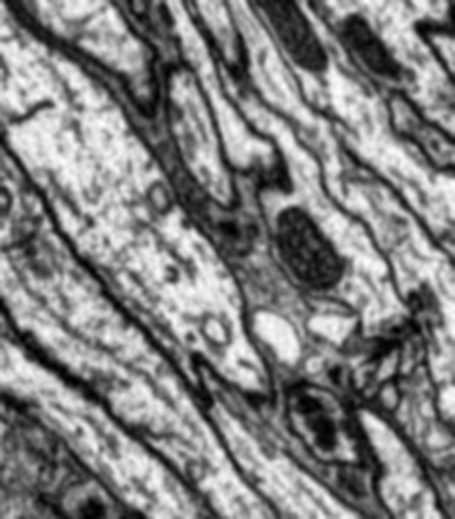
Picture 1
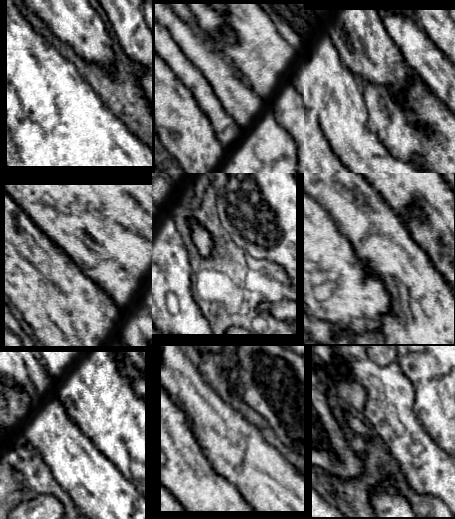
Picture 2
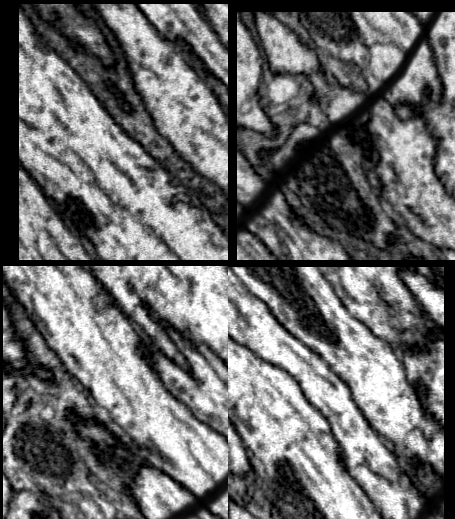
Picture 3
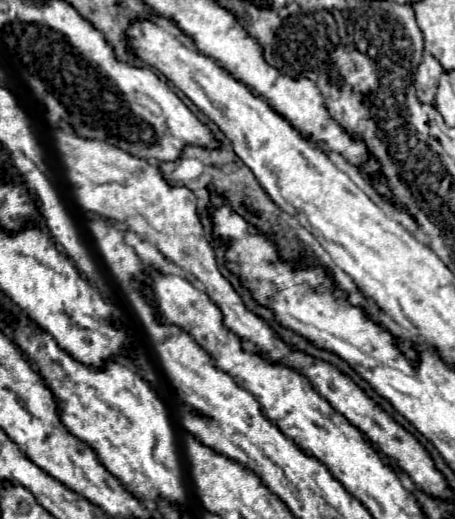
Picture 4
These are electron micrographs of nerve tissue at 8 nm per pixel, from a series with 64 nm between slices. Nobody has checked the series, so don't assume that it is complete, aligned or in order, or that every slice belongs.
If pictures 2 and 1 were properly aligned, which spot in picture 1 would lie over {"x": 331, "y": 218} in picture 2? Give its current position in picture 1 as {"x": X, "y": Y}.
{"x": 368, "y": 230}

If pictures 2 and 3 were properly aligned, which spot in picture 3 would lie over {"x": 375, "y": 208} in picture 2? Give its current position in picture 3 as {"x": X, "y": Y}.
{"x": 410, "y": 494}

